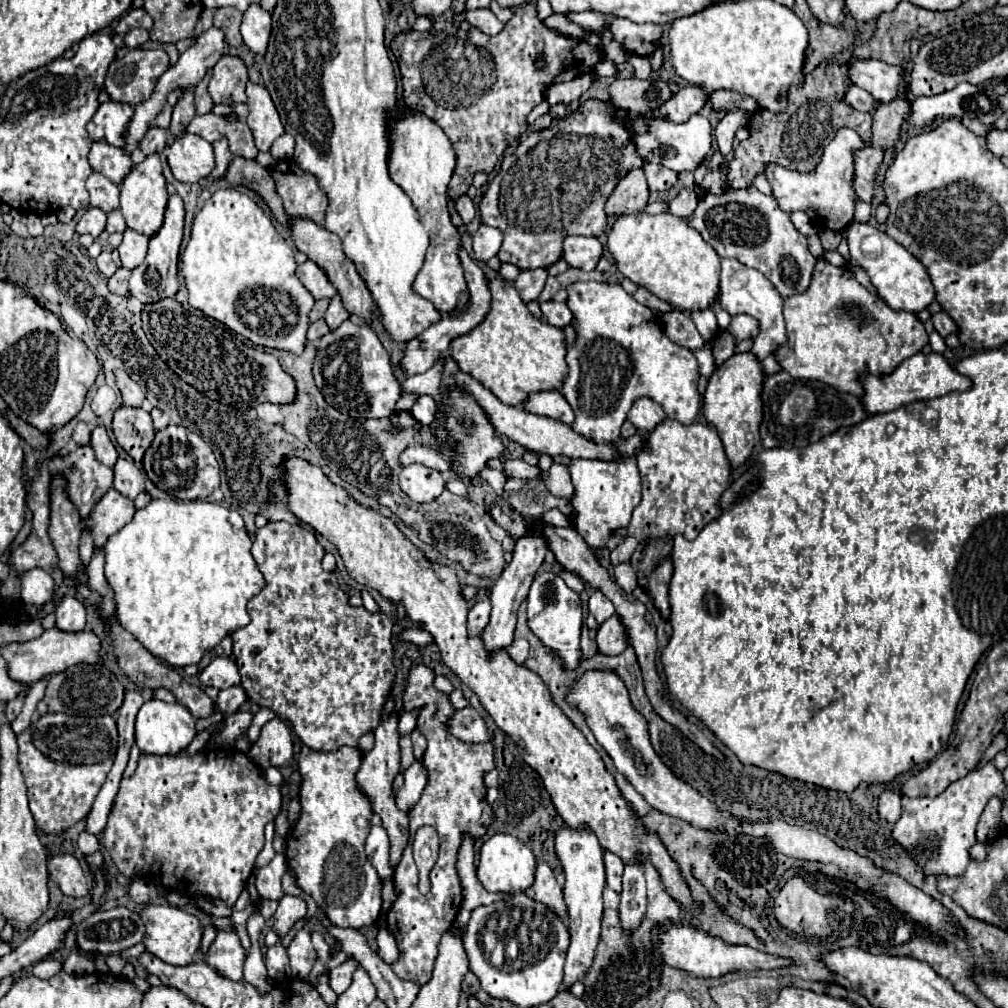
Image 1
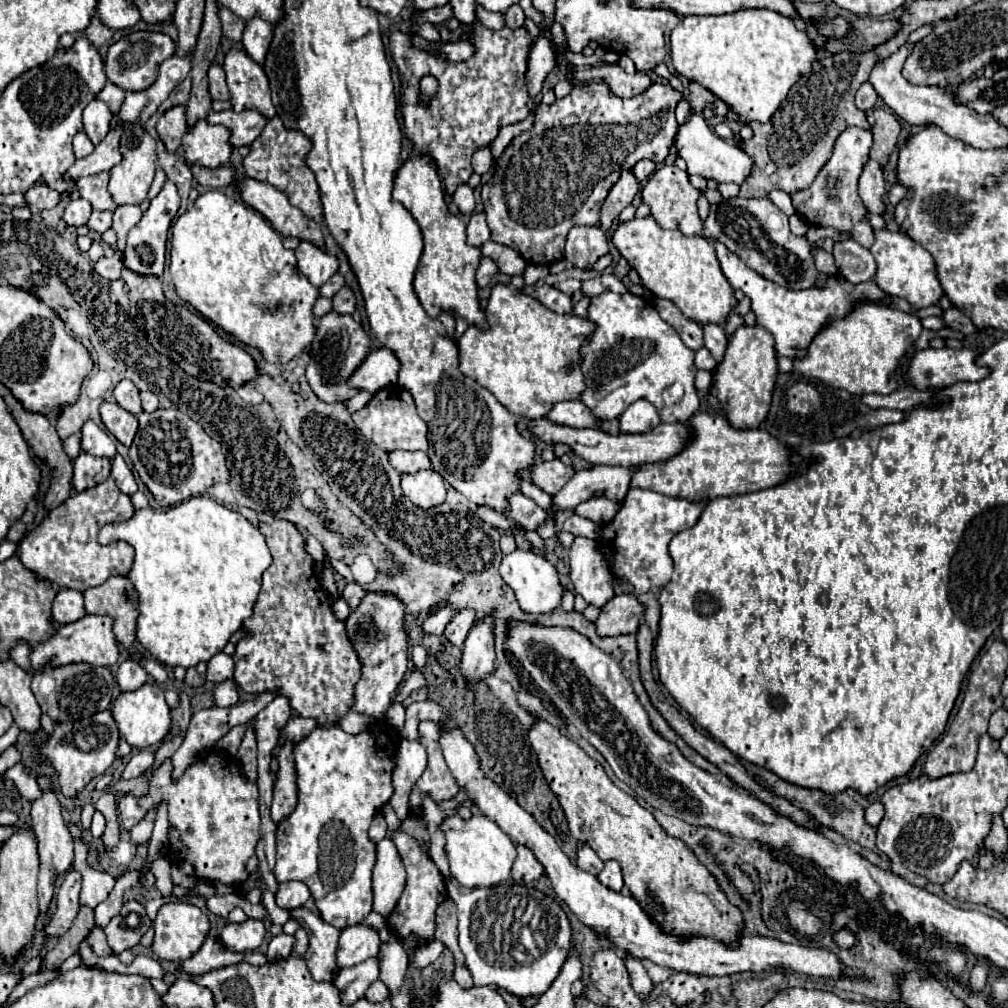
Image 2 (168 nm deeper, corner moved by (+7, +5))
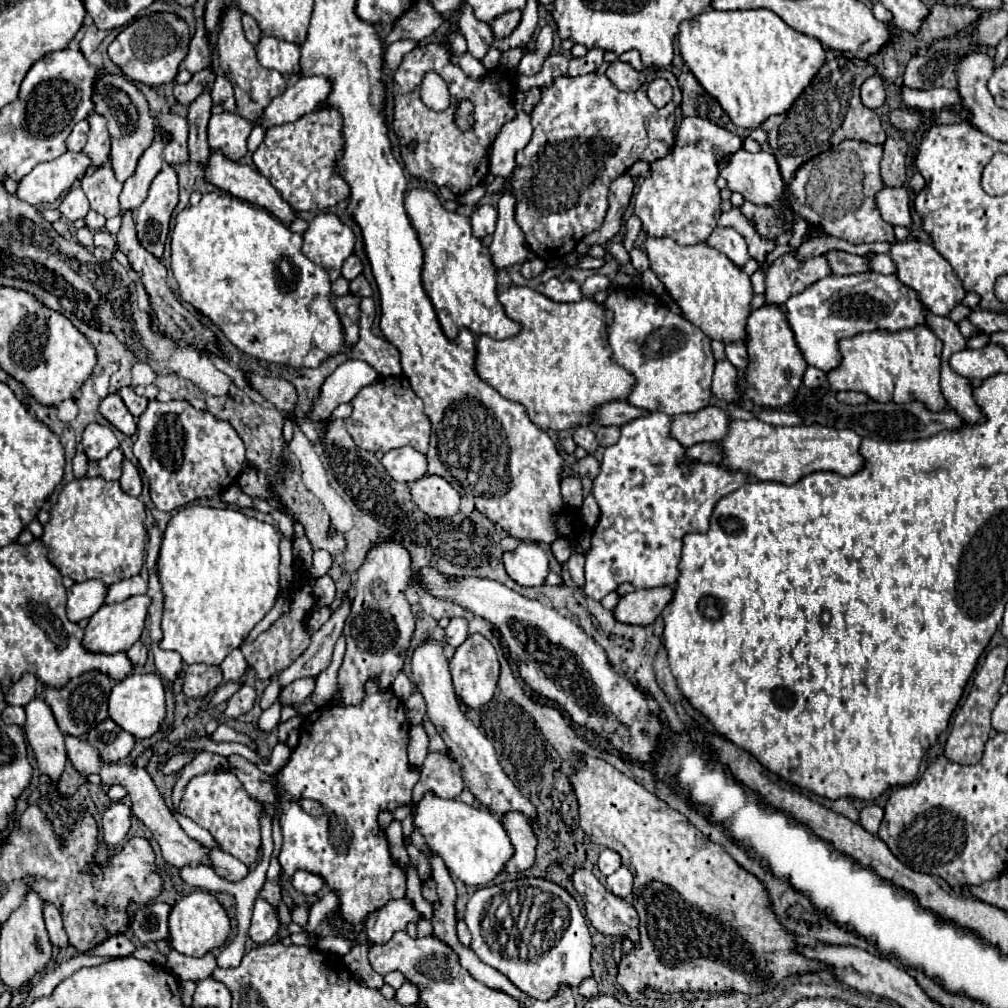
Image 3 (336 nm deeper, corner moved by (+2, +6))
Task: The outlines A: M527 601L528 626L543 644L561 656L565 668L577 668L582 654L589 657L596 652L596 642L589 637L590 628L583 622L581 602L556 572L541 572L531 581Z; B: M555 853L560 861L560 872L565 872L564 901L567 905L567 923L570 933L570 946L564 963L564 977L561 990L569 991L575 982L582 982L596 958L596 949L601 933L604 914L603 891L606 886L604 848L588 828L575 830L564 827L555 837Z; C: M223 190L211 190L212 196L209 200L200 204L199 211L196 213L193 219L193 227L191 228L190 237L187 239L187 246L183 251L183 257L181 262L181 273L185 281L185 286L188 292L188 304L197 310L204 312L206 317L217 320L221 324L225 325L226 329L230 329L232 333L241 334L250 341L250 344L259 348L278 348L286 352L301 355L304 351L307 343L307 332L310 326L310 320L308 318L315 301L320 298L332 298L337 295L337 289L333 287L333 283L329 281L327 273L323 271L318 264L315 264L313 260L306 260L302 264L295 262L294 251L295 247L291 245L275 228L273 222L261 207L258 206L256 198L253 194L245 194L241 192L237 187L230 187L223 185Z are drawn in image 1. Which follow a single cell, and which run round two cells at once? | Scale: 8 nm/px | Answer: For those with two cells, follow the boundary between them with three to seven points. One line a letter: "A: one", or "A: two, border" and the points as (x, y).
A: two, border (582, 620), (580, 623), (579, 645), (583, 653)
B: one
C: two, border (298, 265), (295, 268), (296, 277), (316, 300)

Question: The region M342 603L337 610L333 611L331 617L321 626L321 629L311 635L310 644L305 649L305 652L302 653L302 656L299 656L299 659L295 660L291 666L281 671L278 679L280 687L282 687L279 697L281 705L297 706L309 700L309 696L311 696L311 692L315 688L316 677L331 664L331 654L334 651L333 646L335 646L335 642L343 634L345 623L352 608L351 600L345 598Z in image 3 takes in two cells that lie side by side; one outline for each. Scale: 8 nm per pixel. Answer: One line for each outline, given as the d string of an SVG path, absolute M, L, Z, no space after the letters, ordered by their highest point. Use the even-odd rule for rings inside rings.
M345 598L342 603L337 610L333 611L321 629L311 635L310 644L302 656L299 656L299 659L295 660L291 666L281 671L278 679L280 687L286 687L304 676L318 677L319 673L326 670L331 664L333 646L343 634L345 623L352 608L351 600Z
M304 676L282 687L279 700L281 705L297 706L309 700L311 692L314 691L316 677Z

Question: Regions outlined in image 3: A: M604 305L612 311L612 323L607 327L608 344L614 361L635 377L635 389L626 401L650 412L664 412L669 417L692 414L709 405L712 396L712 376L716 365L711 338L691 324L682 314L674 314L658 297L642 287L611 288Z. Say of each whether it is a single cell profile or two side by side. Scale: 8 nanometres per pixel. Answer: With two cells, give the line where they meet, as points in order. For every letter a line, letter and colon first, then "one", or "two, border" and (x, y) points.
A: one

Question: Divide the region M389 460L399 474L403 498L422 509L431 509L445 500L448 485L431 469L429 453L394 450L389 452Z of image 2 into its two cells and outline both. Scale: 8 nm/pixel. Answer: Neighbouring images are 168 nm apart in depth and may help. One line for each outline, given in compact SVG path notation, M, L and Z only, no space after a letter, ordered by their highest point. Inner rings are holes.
M394 450L389 452L389 460L398 474L416 473L432 467L429 453L422 451Z
M434 469L399 474L399 482L403 498L418 508L431 509L445 500L448 485Z

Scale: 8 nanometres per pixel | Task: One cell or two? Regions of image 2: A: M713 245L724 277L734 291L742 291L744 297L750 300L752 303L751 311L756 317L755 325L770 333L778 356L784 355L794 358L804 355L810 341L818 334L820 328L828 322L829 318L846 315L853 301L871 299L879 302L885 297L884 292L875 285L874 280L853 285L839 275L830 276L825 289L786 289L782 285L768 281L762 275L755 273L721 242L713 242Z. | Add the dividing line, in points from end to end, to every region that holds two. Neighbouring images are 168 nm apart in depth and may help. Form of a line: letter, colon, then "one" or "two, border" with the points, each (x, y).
A: one

